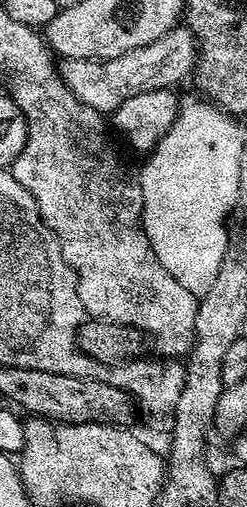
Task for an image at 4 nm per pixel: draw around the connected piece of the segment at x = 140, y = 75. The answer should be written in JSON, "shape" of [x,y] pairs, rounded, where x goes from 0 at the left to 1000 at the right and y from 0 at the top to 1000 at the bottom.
{"shape":[[[721,49],[644,81],[530,97],[462,116],[271,116],[243,126],[247,156],[304,183],[312,195],[368,215],[413,223],[466,223],[514,191],[547,191],[583,179],[660,179],[713,174],[729,156],[785,146],[798,130],[798,75],[761,51]]]}

